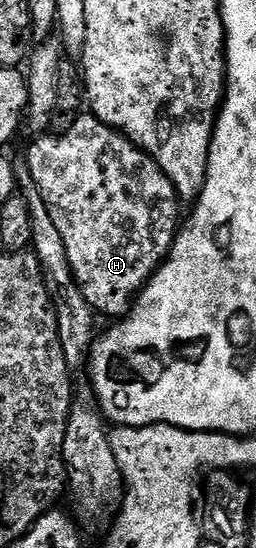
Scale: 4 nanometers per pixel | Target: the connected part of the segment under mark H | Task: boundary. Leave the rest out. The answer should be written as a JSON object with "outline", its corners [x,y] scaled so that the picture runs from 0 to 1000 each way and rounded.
{"outline":[[[367,210],[324,212],[297,212],[285,232],[270,232],[227,246],[141,248],[137,259],[105,272],[98,297],[129,319],[129,334],[145,334],[145,349],[160,349],[160,363],[176,363],[191,400],[207,400],[223,422],[238,422],[238,438],[254,443],[254,465],[270,465],[270,487],[316,524],[316,538],[332,538],[332,546],[352,553],[375,573],[402,577],[406,571],[410,577],[434,578],[430,582],[465,582],[527,555],[531,542],[574,522],[578,509],[602,502],[609,491],[652,471],[652,460],[668,454],[668,445],[684,442],[684,429],[707,416],[707,389],[699,396],[707,369],[676,334],[660,334],[660,327],[629,312],[629,305],[613,305],[613,297],[586,283],[531,268],[480,243],[461,243],[441,232],[395,224]]]}

